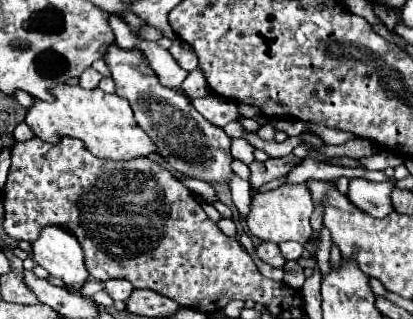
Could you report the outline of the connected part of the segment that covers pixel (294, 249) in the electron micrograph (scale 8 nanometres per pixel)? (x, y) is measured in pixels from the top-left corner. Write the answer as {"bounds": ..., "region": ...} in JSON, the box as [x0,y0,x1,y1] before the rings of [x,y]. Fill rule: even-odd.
{"bounds":[279,242,303,260],"region":[[[287,242],[287,244],[279,244],[281,254],[285,256],[285,260],[297,260],[303,256],[303,244],[295,244],[295,242]]]}

